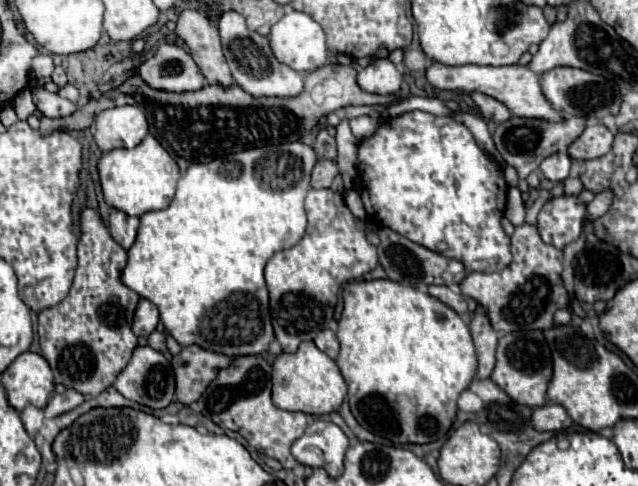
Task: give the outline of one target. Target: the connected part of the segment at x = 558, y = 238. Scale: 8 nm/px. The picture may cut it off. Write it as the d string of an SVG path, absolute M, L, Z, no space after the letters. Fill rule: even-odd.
M554 197L538 213L538 233L544 243L562 249L580 237L584 219L578 197Z

